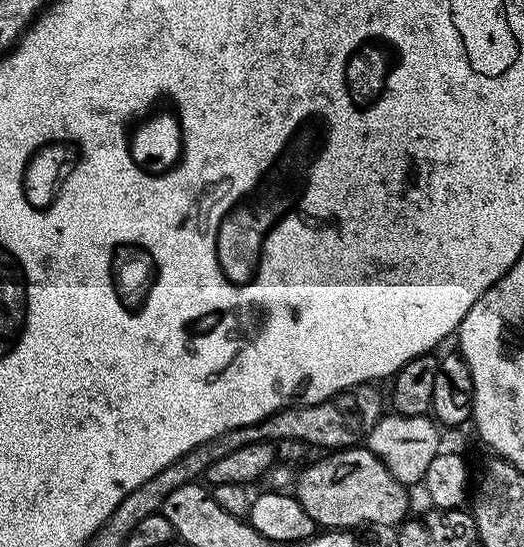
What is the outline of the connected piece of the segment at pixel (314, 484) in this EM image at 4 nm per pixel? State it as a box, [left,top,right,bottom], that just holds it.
[293,445,409,531]

